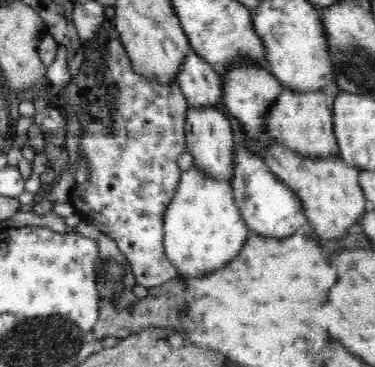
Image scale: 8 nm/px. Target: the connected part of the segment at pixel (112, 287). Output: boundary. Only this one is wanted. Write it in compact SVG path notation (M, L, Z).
M81 220L73 231L98 243L96 289L98 297L114 303L118 309L130 309L139 302L133 290L137 286L128 259L108 235L98 231L90 221Z

